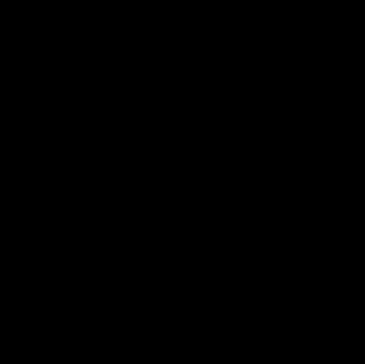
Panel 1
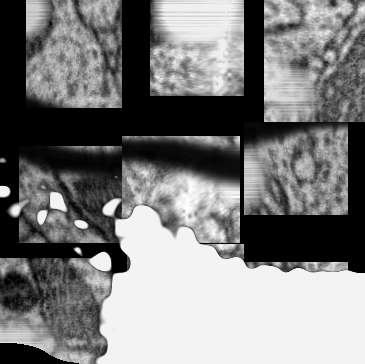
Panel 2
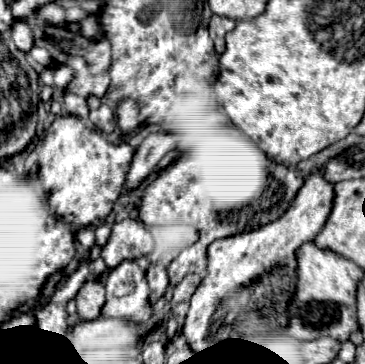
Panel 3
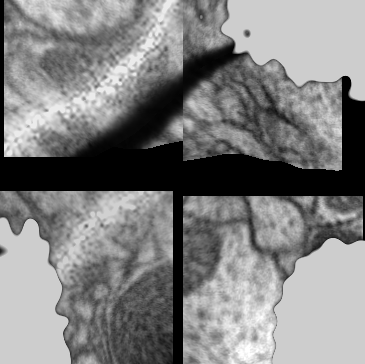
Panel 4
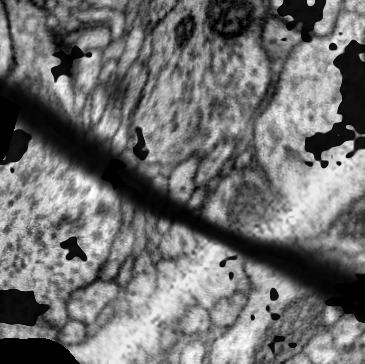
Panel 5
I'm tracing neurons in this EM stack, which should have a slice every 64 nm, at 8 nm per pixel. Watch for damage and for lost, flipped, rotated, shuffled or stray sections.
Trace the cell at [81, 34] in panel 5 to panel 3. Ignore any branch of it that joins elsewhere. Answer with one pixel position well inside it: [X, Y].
[51, 13]

